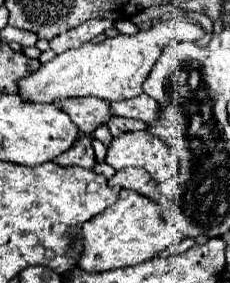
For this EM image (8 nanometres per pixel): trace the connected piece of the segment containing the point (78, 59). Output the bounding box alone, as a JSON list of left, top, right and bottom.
[18,17,204,103]

